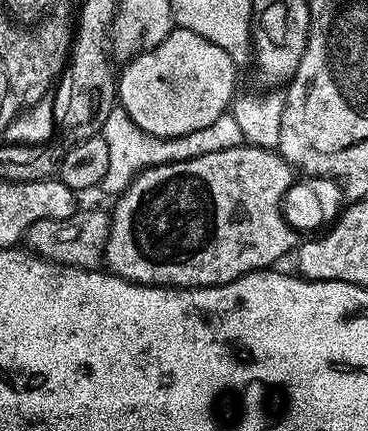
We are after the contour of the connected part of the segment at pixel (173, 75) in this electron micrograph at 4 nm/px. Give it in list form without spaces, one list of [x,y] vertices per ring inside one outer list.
[[[176,27],[160,45],[139,52],[143,53],[118,70],[117,101],[141,131],[158,137],[180,137],[209,127],[213,119],[228,112],[237,93],[237,67],[217,43]]]

